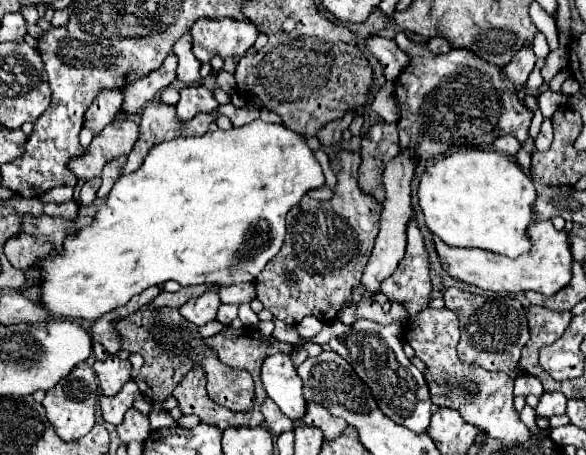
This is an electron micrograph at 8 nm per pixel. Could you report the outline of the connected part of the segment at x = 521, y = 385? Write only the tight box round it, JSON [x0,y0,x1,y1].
[515,374,543,396]

